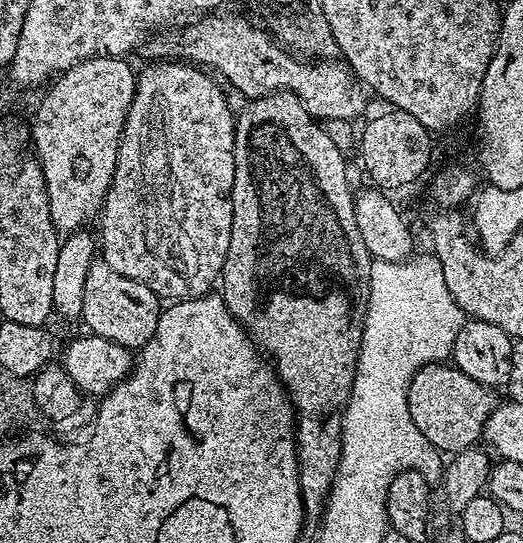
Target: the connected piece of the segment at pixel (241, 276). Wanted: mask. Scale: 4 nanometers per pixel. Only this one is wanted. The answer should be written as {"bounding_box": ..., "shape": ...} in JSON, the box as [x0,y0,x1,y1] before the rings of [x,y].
{"bounding_box":[221,92,372,514],"shape":[[[273,92],[267,96],[248,99],[244,104],[243,113],[238,113],[235,122],[235,169],[231,191],[233,226],[229,234],[229,254],[225,258],[221,273],[221,285],[223,284],[221,295],[229,314],[233,314],[235,321],[246,330],[255,347],[273,361],[275,375],[287,390],[287,397],[291,399],[291,406],[295,409],[295,449],[299,459],[299,485],[303,495],[303,507],[308,513],[319,514],[327,503],[331,483],[337,474],[341,458],[342,414],[351,397],[353,378],[357,374],[357,358],[363,337],[363,316],[367,312],[369,298],[369,270],[372,258],[369,250],[365,250],[361,230],[357,230],[355,197],[353,188],[347,185],[347,164],[343,161],[343,152],[335,145],[334,138],[323,129],[326,127],[312,117],[302,101],[291,92]]]}

